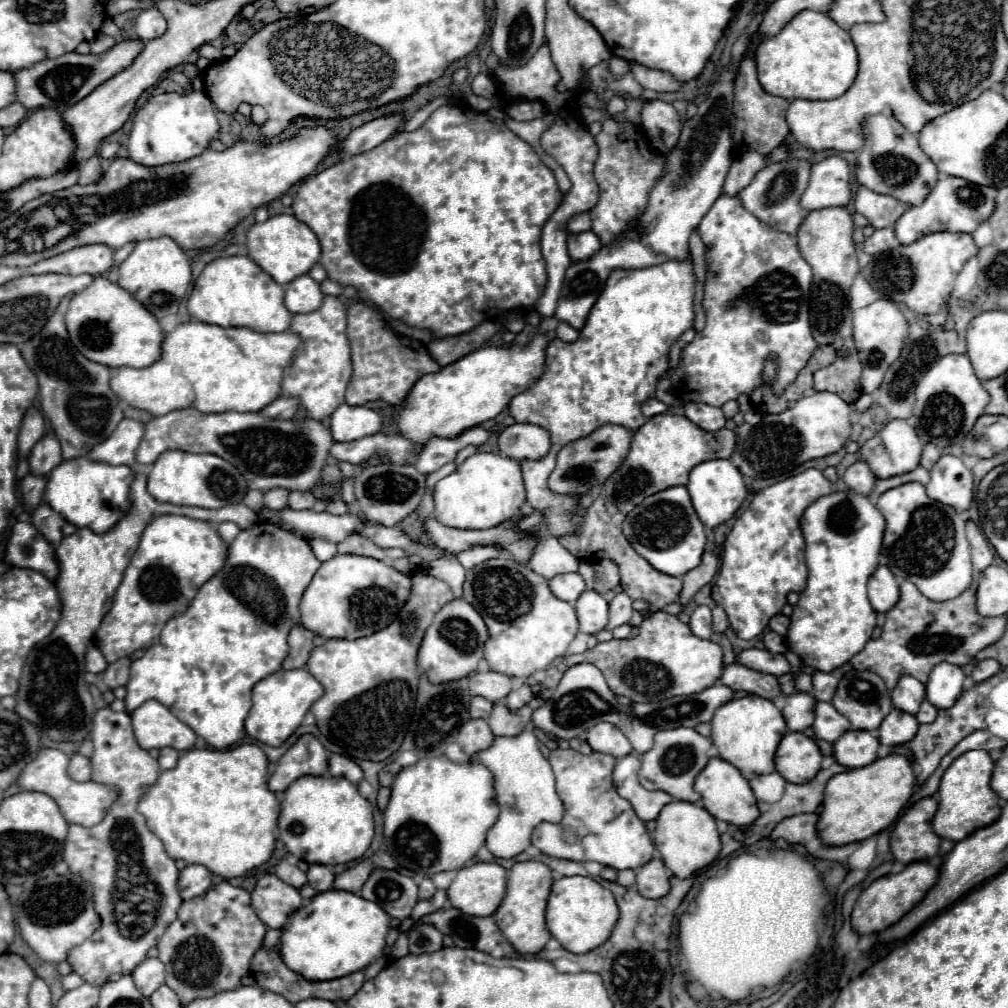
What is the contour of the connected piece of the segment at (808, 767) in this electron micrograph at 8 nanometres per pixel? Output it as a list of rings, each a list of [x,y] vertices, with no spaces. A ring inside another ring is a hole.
[[[787,733],[775,753],[775,769],[789,783],[811,781],[821,767],[821,751],[805,733]]]

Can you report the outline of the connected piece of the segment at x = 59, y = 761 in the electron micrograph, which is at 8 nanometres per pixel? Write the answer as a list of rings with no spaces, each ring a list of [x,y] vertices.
[[[39,749],[35,759],[31,763],[25,765],[25,769],[19,773],[17,777],[17,785],[23,791],[39,791],[49,795],[61,809],[63,817],[67,819],[67,823],[77,823],[83,827],[91,827],[95,823],[99,823],[99,819],[103,819],[103,815],[107,813],[107,807],[111,805],[111,799],[115,799],[115,791],[111,791],[111,787],[107,785],[99,785],[99,783],[77,783],[67,775],[67,765],[69,765],[69,755],[65,755],[59,749]]]

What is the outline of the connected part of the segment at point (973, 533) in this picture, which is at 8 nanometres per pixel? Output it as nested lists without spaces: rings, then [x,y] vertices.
[[[967,523],[967,539],[973,547],[973,583],[971,583],[971,587],[955,599],[937,603],[937,601],[927,599],[923,593],[919,593],[919,589],[913,583],[903,581],[899,603],[891,611],[885,613],[885,625],[883,625],[881,637],[867,641],[863,651],[851,659],[851,665],[855,669],[875,671],[887,683],[887,689],[893,689],[895,683],[899,681],[899,677],[903,677],[903,675],[913,675],[921,683],[927,683],[929,671],[937,663],[947,661],[953,665],[965,665],[981,649],[995,643],[1003,635],[1005,625],[1007,625],[1005,617],[983,617],[975,609],[977,579],[983,569],[993,565],[995,549],[973,523]]]

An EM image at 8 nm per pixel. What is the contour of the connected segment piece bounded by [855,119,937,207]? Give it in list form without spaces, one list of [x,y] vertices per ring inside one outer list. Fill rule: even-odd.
[[[893,119],[895,135],[897,135],[897,145],[889,155],[879,155],[873,159],[871,151],[867,147],[857,151],[857,165],[855,165],[855,179],[859,185],[881,193],[881,195],[891,195],[897,201],[905,203],[907,207],[923,203],[923,199],[931,193],[931,187],[937,183],[937,167],[935,163],[921,151],[917,143],[917,135],[909,133],[899,121]]]

